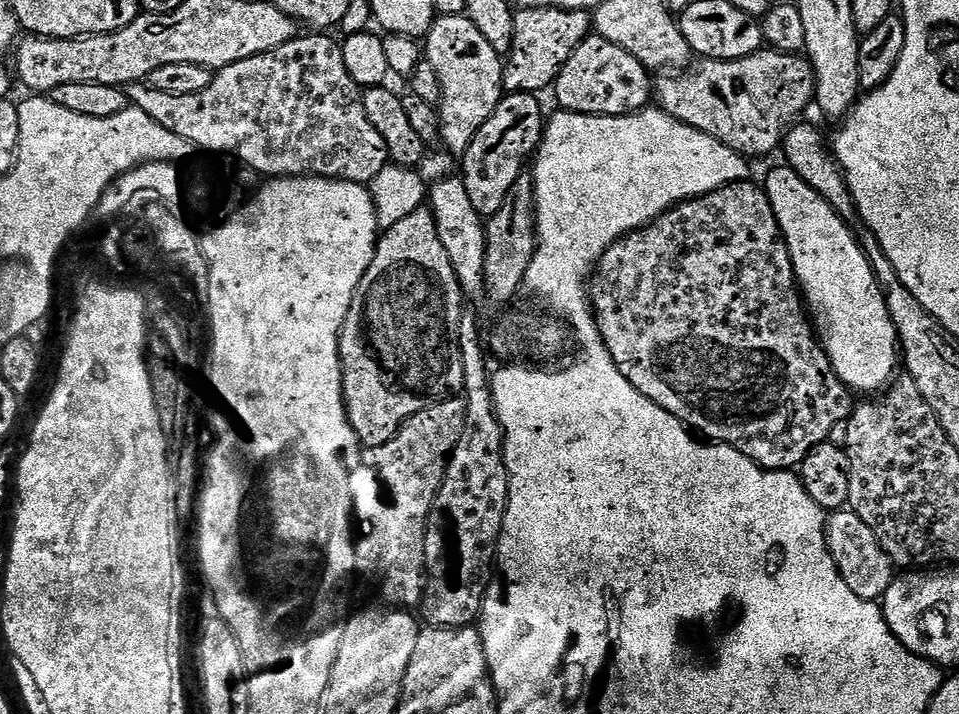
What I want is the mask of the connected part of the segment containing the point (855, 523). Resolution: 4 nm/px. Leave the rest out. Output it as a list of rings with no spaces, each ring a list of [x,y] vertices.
[[[836,510],[825,519],[824,533],[828,552],[834,558],[846,586],[850,586],[850,590],[858,594],[858,598],[879,601],[892,584],[894,565],[886,550],[882,550],[874,530],[870,530],[870,526],[866,526],[866,522],[862,522],[862,518],[858,518],[855,512]]]

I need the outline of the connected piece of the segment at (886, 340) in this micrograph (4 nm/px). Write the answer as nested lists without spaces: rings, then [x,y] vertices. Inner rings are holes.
[[[781,166],[774,169],[762,181],[762,187],[770,198],[774,218],[778,222],[780,233],[784,235],[792,259],[796,282],[806,311],[820,343],[824,345],[824,352],[830,358],[832,369],[835,370],[841,384],[853,393],[879,393],[887,388],[897,375],[896,364],[898,368],[902,353],[900,339],[896,336],[896,327],[886,310],[886,302],[880,292],[880,283],[876,281],[872,264],[860,248],[857,233],[852,233],[848,229],[851,227],[834,211],[830,202],[826,202],[826,198],[818,194],[818,190],[806,186],[806,182],[802,182],[802,178],[798,178],[798,174],[792,168]]]

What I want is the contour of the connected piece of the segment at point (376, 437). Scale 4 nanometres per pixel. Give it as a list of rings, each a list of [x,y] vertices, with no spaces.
[[[425,206],[414,210],[414,214],[409,214],[406,218],[394,222],[394,226],[383,229],[382,235],[376,242],[374,258],[362,282],[356,287],[356,293],[350,302],[350,310],[346,314],[346,322],[340,331],[340,369],[344,375],[344,405],[350,426],[365,449],[377,448],[390,442],[390,438],[394,438],[400,425],[406,423],[414,414],[426,410],[431,404],[451,400],[463,393],[464,375],[462,374],[462,350],[460,349],[458,322],[462,322],[464,307],[466,307],[466,297],[460,288],[454,266],[450,262],[450,254],[446,254],[445,248],[442,247],[442,238],[438,238],[438,226],[434,226],[434,214],[431,208]]]

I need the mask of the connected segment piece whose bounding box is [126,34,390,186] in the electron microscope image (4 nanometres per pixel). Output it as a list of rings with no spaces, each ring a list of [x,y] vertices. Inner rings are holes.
[[[300,34],[297,35],[295,40],[286,42],[274,50],[250,58],[242,58],[233,64],[227,64],[225,68],[219,69],[213,75],[210,86],[206,86],[204,90],[198,90],[198,94],[165,94],[162,90],[154,90],[147,82],[129,84],[126,88],[128,103],[131,107],[141,108],[145,114],[150,114],[150,118],[154,118],[154,122],[158,122],[158,126],[166,126],[166,130],[178,134],[178,138],[186,138],[186,142],[193,144],[201,153],[231,154],[241,165],[244,163],[246,167],[261,172],[264,178],[321,176],[327,180],[345,180],[346,182],[354,182],[365,186],[371,185],[372,179],[390,162],[386,142],[382,142],[382,134],[378,134],[378,131],[370,124],[370,119],[366,116],[362,90],[356,85],[354,78],[350,78],[350,74],[346,70],[346,62],[342,62],[340,44],[337,41],[332,41],[328,36],[331,35]]]

